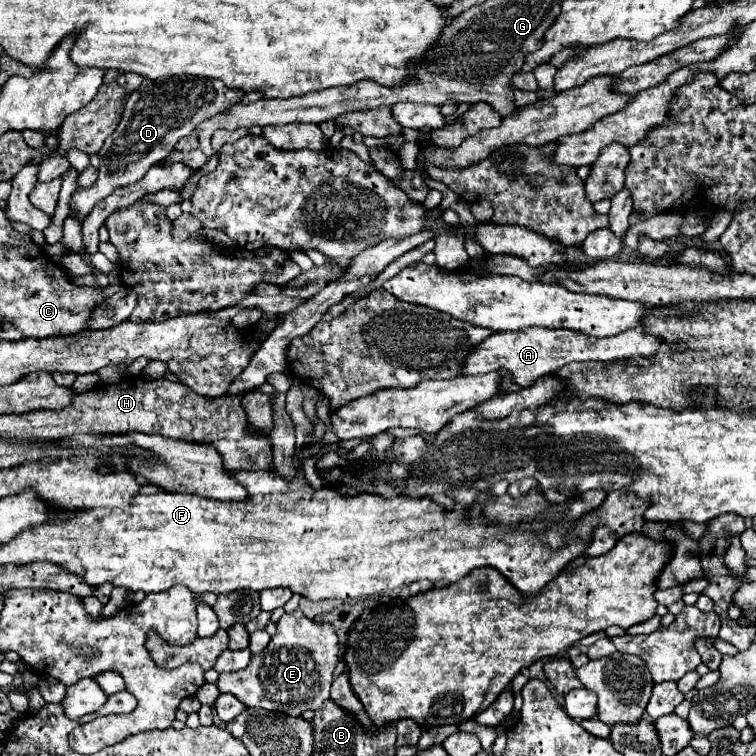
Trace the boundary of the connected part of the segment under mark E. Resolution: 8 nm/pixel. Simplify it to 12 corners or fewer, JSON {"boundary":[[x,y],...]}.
{"boundary":[[284,613],[268,647],[216,685],[300,717],[330,697],[332,623]]}

